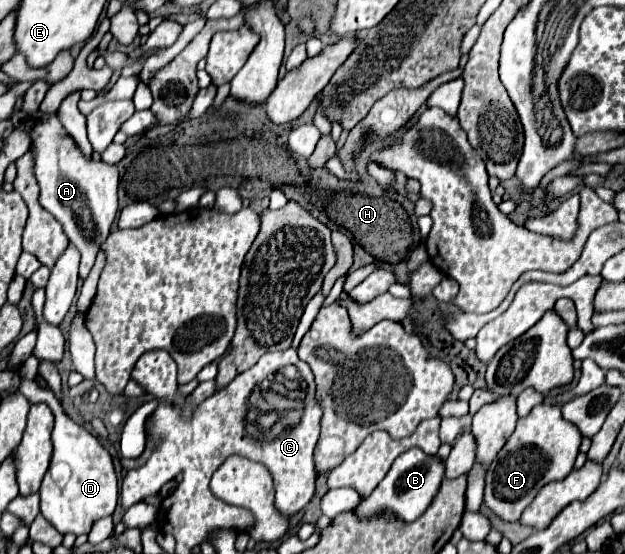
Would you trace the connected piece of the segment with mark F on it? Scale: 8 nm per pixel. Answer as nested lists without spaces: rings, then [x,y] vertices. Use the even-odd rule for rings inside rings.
[[[540,403],[532,407],[526,417],[518,419],[516,431],[510,435],[500,455],[492,461],[492,467],[486,471],[484,505],[502,521],[518,521],[522,511],[532,503],[536,493],[546,483],[564,479],[572,471],[580,441],[580,433],[574,431],[570,423],[564,423],[558,405]]]

